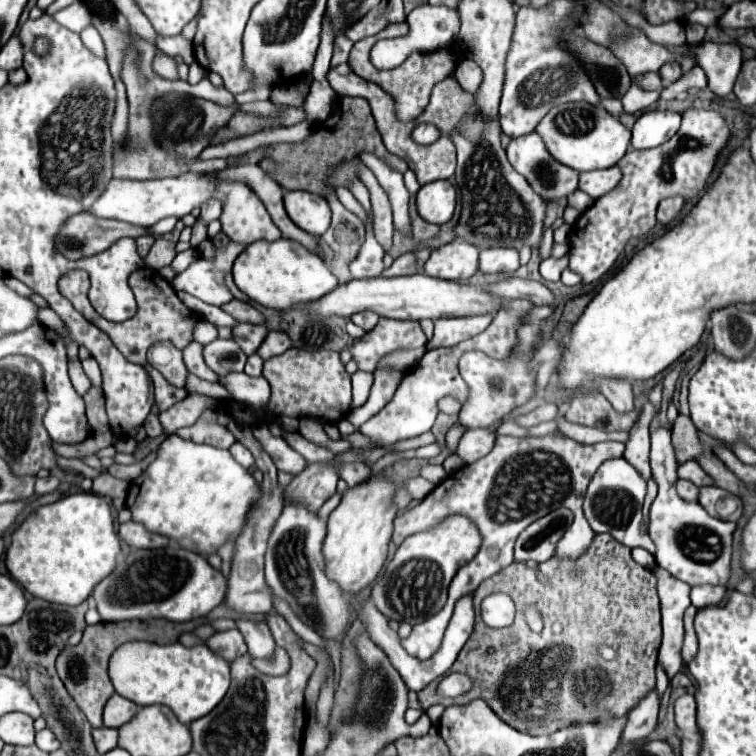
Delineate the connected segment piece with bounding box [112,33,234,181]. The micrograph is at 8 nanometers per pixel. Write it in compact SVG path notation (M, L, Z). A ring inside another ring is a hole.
M126 33L126 37L130 37L130 45L126 47L124 53L124 61L122 61L122 81L128 89L128 105L130 105L130 115L128 115L128 131L124 135L124 139L114 145L112 149L112 175L118 179L164 179L164 177L178 177L182 173L200 173L200 175L208 175L214 171L224 169L228 163L226 159L210 159L210 161L202 161L198 157L194 159L184 159L180 153L168 151L164 149L156 137L154 137L154 121L152 121L152 105L158 97L164 97L168 93L176 93L180 95L190 95L191 97L202 98L220 105L234 105L234 95L230 91L216 89L208 79L202 79L198 85L188 85L182 79L164 79L158 77L158 73L154 73L152 69L152 61L154 61L154 53L156 47L150 41L142 41L142 37L132 37L132 33Z

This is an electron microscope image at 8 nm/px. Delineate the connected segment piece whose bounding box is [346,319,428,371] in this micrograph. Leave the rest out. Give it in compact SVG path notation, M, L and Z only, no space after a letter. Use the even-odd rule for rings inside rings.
M380 319L378 325L358 341L346 345L360 371L374 371L380 357L396 349L416 349L428 339L418 321Z

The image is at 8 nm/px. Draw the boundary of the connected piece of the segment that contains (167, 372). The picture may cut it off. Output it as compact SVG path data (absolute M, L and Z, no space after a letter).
M170 343L152 345L148 351L148 363L154 369L158 369L170 385L178 389L186 387L188 371L186 371L186 365L182 363L182 351L176 349L174 345Z

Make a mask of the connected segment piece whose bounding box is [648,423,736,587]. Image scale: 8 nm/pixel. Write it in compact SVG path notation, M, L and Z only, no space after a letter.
M664 423L656 429L650 429L650 466L652 477L658 483L658 497L650 507L650 539L656 545L656 565L666 569L670 575L680 581L694 585L724 585L730 577L730 555L732 555L732 533L736 523L716 519L702 509L700 503L690 503L678 497L674 485L676 475L676 457L670 443L670 427Z

